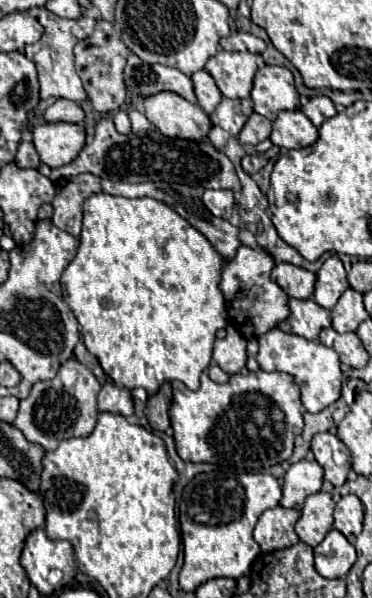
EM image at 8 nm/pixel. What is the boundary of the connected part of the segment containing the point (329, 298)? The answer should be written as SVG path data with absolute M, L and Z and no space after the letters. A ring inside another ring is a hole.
M331 256L329 260L323 262L321 270L317 272L317 284L315 284L315 294L313 294L313 300L331 310L339 296L349 288L349 282L347 282L347 274L345 274L345 268L343 268L343 262L337 258L337 256Z

